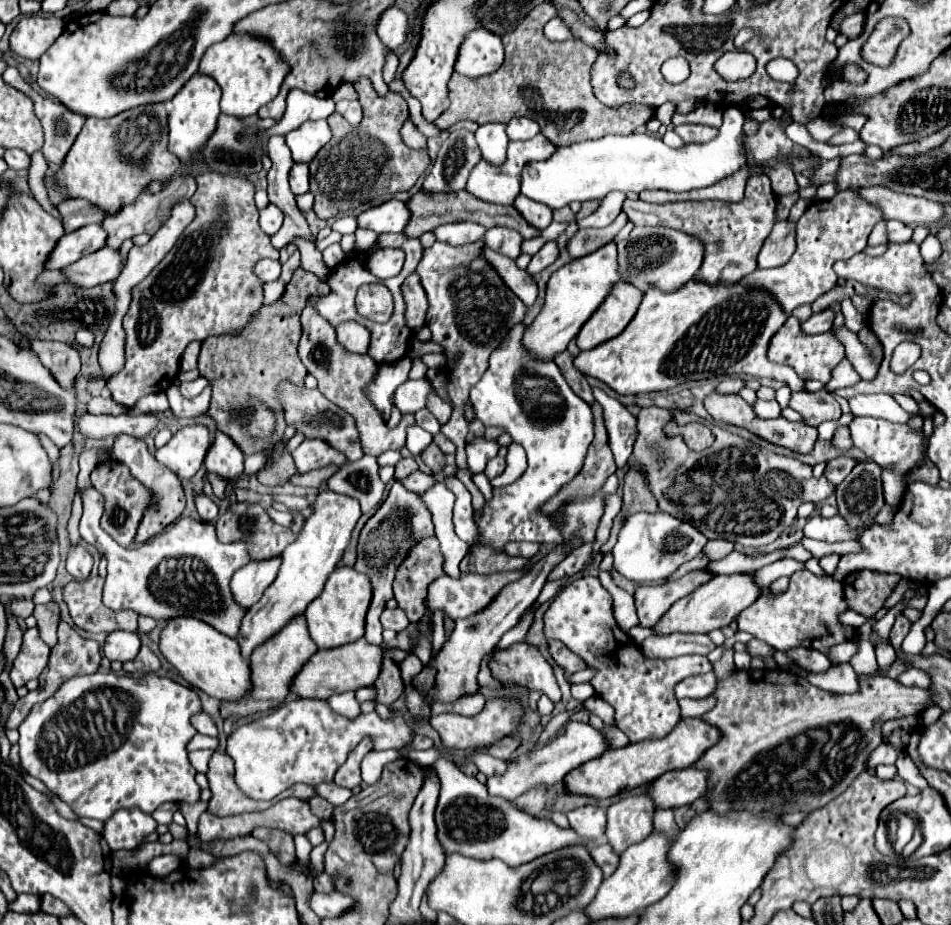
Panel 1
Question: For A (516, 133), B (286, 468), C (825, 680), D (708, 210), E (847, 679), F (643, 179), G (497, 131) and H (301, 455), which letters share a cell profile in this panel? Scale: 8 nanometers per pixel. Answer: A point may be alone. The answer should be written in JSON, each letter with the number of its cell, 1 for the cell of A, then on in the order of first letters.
{"A":1,"B":2,"C":3,"D":4,"E":3,"F":5,"G":6,"H":7}

